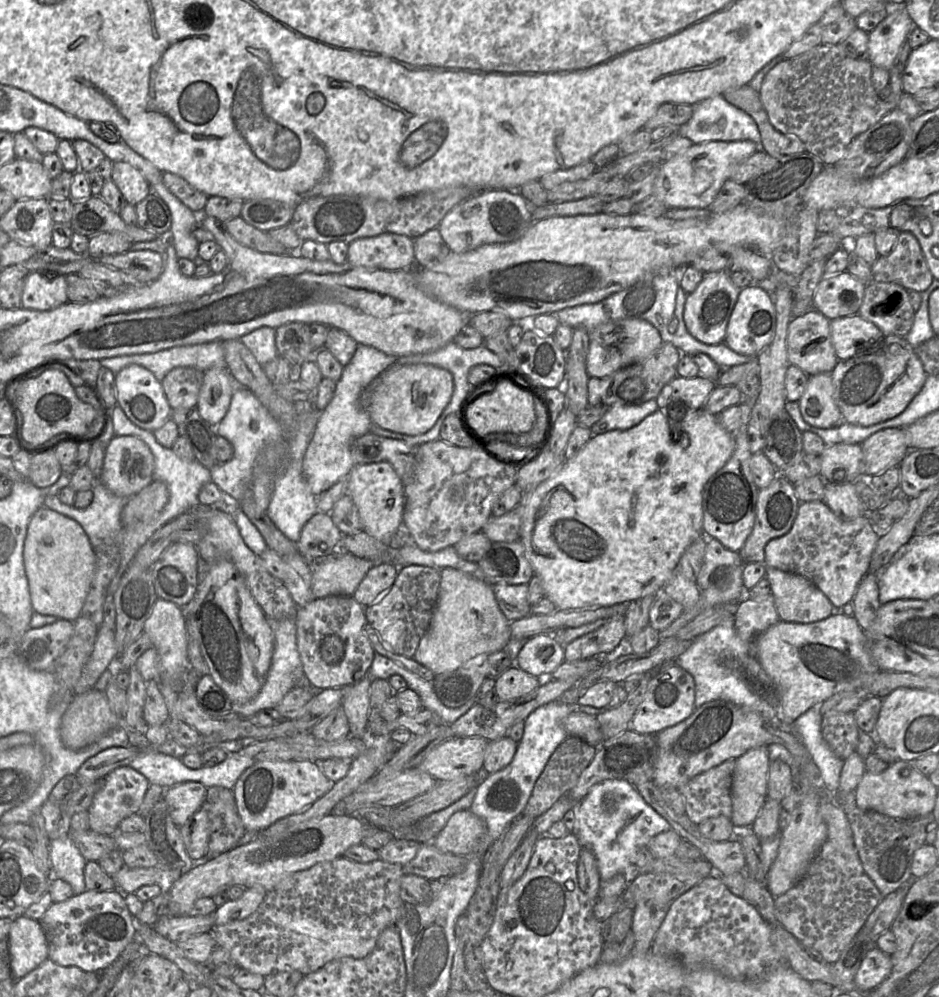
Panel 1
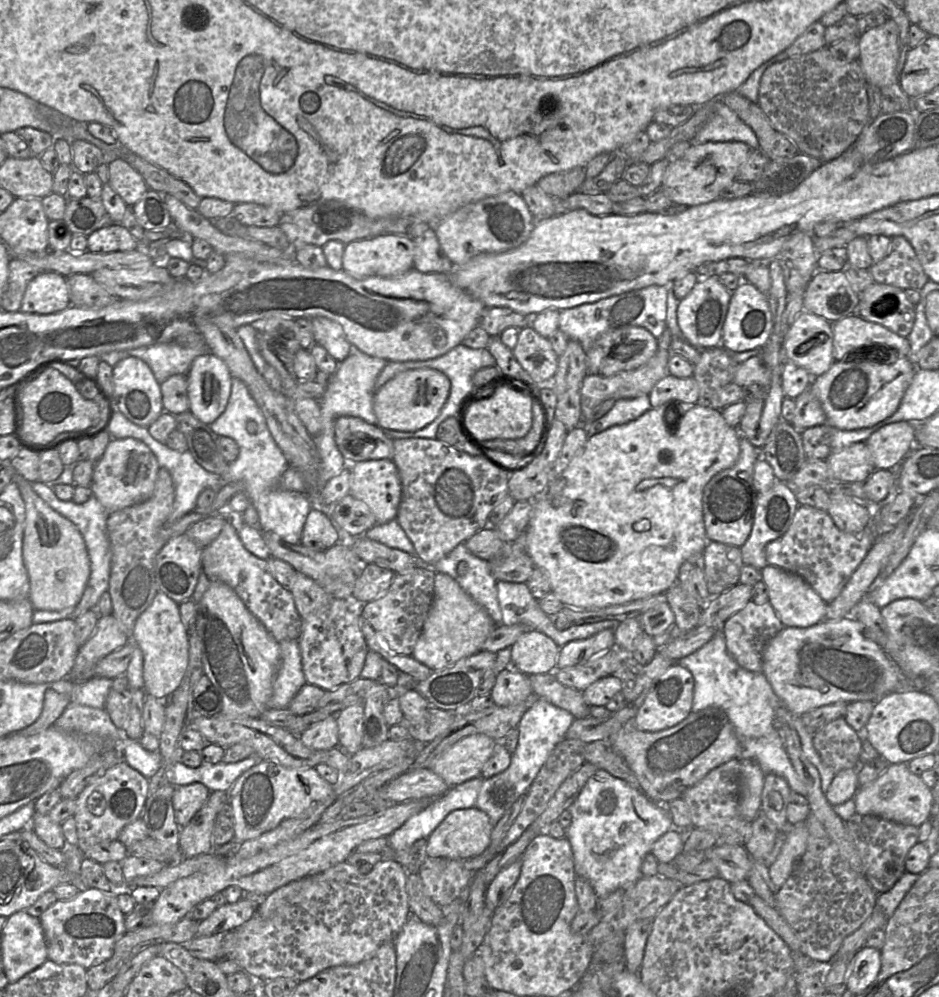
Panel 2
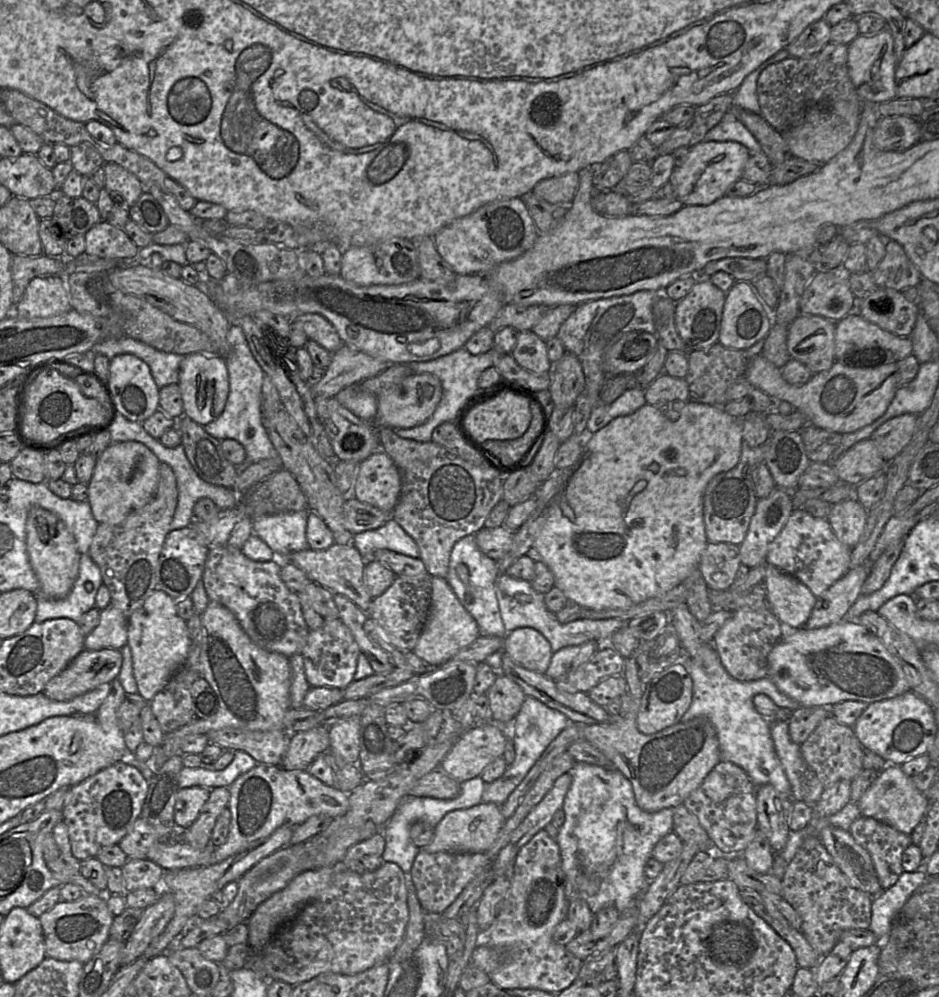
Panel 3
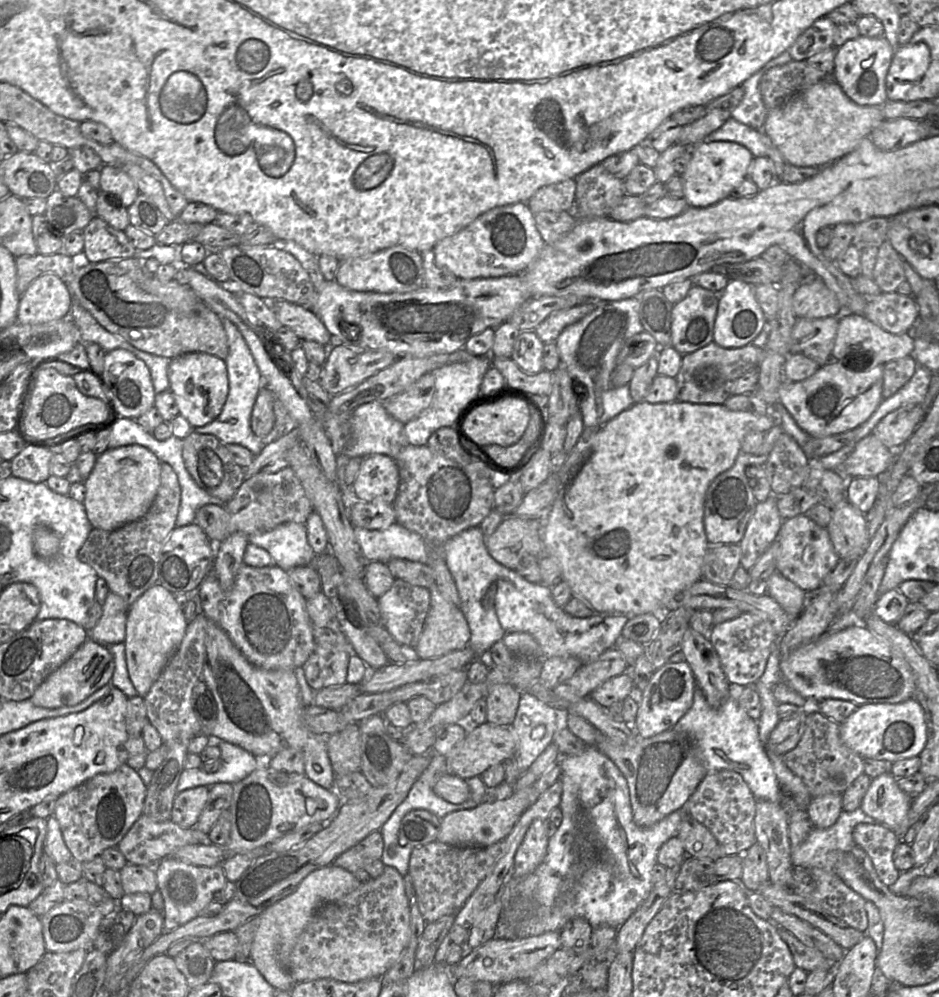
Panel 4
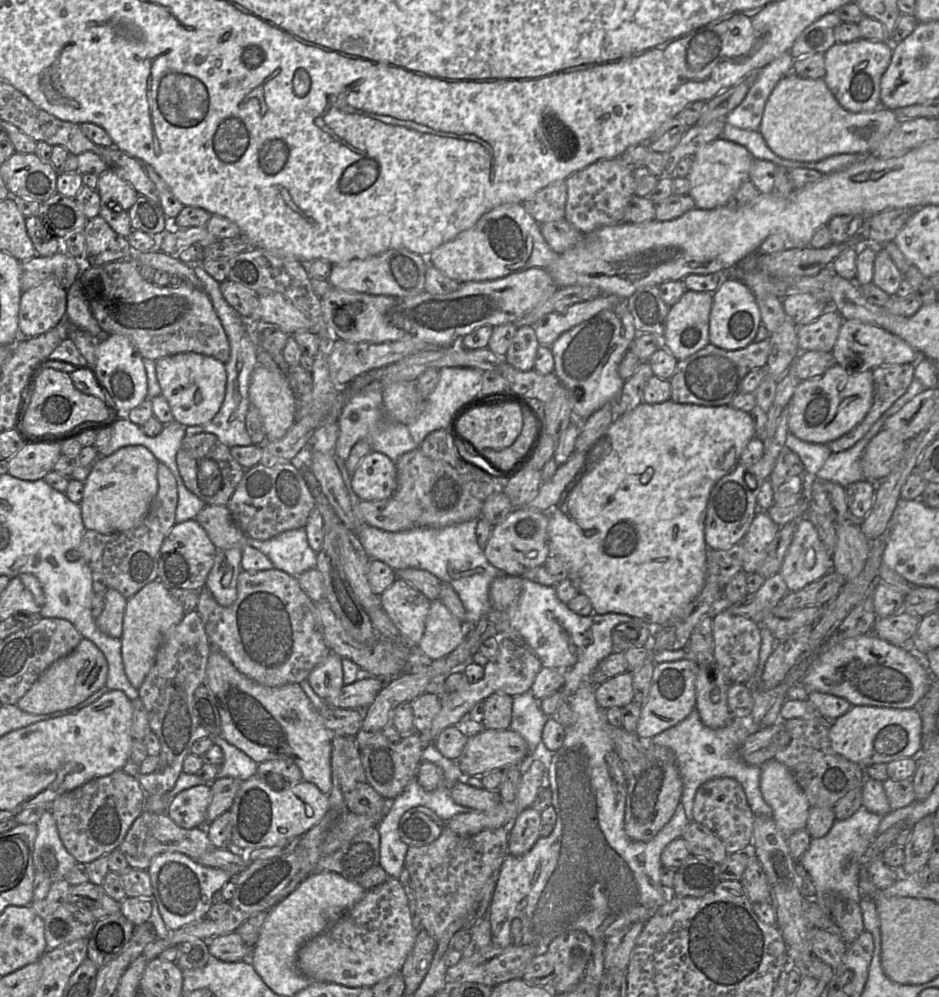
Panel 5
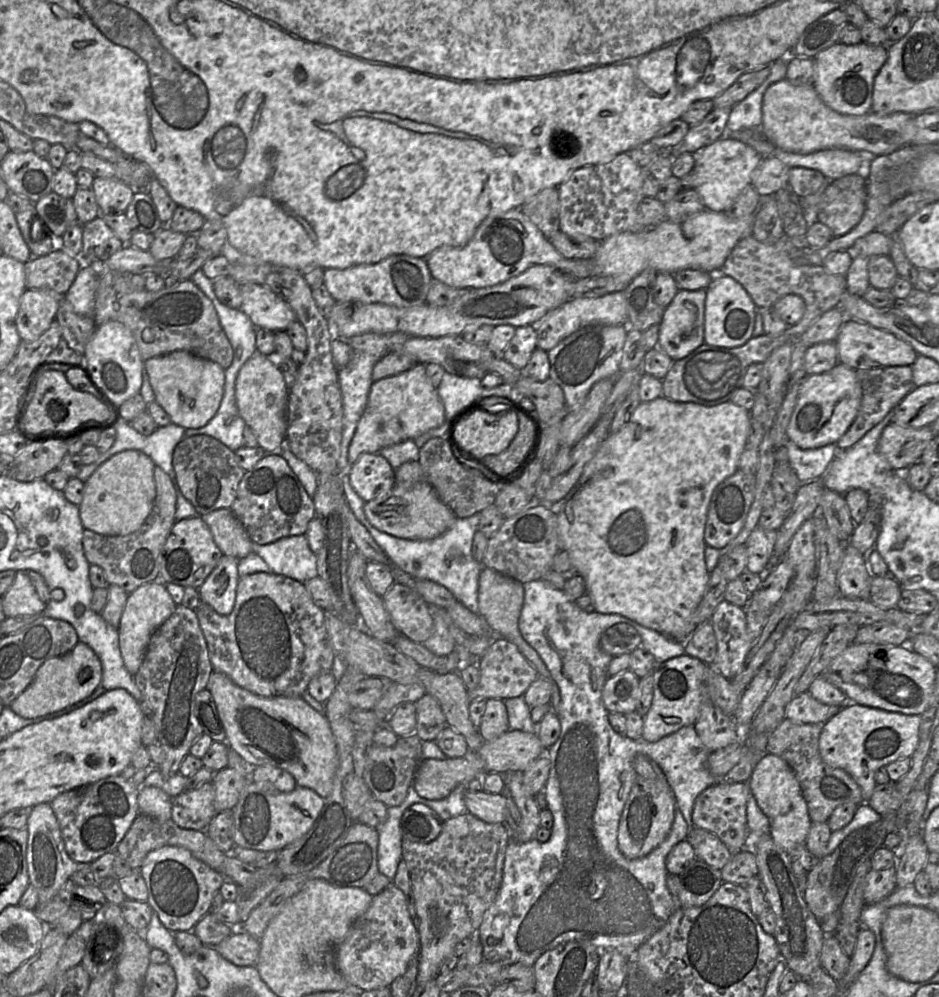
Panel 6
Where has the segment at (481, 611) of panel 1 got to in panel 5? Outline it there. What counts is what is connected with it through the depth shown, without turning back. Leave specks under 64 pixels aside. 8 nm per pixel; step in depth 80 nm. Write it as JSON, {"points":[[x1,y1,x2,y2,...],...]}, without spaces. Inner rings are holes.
{"points":[[440,599,431,601,425,624,425,631,417,645,418,652,422,654,419,660,434,661,447,656,460,645,465,634,465,624,454,617]]}

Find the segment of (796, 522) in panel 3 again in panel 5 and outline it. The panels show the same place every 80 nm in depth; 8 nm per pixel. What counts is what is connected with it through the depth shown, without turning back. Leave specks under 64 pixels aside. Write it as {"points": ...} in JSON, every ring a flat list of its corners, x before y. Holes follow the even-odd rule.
{"points":[[802,518,785,555,780,574,789,591,798,591,833,570,833,558,827,553,818,532,808,518]]}

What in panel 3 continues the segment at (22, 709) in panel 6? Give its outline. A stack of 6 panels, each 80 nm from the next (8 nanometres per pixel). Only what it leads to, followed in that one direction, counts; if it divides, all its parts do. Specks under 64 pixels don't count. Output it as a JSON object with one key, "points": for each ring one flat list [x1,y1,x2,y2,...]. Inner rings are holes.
{"points":[[84,649,65,669,46,683,42,692,51,700,71,700,101,684,111,683,117,678,122,661,120,649]]}

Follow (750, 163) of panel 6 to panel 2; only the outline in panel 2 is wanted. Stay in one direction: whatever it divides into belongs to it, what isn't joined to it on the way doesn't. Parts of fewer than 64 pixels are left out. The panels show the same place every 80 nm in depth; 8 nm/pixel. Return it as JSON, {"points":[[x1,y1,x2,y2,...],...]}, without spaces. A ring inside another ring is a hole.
{"points":[[739,141,692,144,680,159,669,163,658,190,674,205,691,207,710,203,735,181,739,168,745,163,751,150,747,144]]}

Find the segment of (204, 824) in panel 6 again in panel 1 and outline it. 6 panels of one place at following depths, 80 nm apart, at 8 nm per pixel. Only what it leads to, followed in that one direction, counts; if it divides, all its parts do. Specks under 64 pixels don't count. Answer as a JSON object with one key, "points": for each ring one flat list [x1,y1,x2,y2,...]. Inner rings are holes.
{"points":[[187,781,167,788,163,794,172,821,177,827,202,806,207,797,207,788,200,782]]}

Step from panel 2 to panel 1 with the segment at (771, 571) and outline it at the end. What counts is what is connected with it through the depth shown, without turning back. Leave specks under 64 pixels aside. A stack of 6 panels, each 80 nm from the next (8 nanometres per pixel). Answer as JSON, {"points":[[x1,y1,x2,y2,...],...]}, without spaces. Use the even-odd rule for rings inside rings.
{"points":[[767,567,765,577,769,580,775,607,782,621,812,623,826,619,836,611,827,596,804,576]]}

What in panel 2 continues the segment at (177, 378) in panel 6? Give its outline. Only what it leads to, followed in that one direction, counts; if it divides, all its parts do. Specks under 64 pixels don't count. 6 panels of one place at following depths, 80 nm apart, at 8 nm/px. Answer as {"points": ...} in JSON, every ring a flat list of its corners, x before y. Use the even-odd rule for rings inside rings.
{"points":[[207,351,197,356,187,373,189,411,210,425,225,410,232,376,226,364]]}

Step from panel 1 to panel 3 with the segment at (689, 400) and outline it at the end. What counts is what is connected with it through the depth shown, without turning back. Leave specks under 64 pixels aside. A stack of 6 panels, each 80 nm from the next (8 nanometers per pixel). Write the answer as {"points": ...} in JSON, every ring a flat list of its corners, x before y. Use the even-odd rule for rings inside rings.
{"points":[[661,373,645,389,645,400,647,404,661,407,663,402,673,400,689,401,689,388,684,378,672,377]]}

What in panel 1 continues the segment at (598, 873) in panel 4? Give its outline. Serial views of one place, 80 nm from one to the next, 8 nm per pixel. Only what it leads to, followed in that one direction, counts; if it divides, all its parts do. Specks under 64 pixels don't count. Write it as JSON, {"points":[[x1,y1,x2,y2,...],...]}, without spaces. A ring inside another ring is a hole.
{"points":[[611,779,595,784,572,810,576,818,572,833,577,836,582,847,590,849,595,855,601,881,611,879,617,874,631,878,635,874,630,862,632,853,638,847,647,846,655,835,671,829,668,821,647,804,635,788,625,780]]}

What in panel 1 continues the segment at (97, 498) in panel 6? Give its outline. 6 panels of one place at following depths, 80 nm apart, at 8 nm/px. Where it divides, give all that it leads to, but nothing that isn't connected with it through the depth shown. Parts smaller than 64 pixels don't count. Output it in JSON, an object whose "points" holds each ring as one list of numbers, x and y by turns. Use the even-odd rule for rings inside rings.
{"points":[[114,436,105,448,100,481,113,493,133,497,153,481,154,458,142,440,135,436]]}

